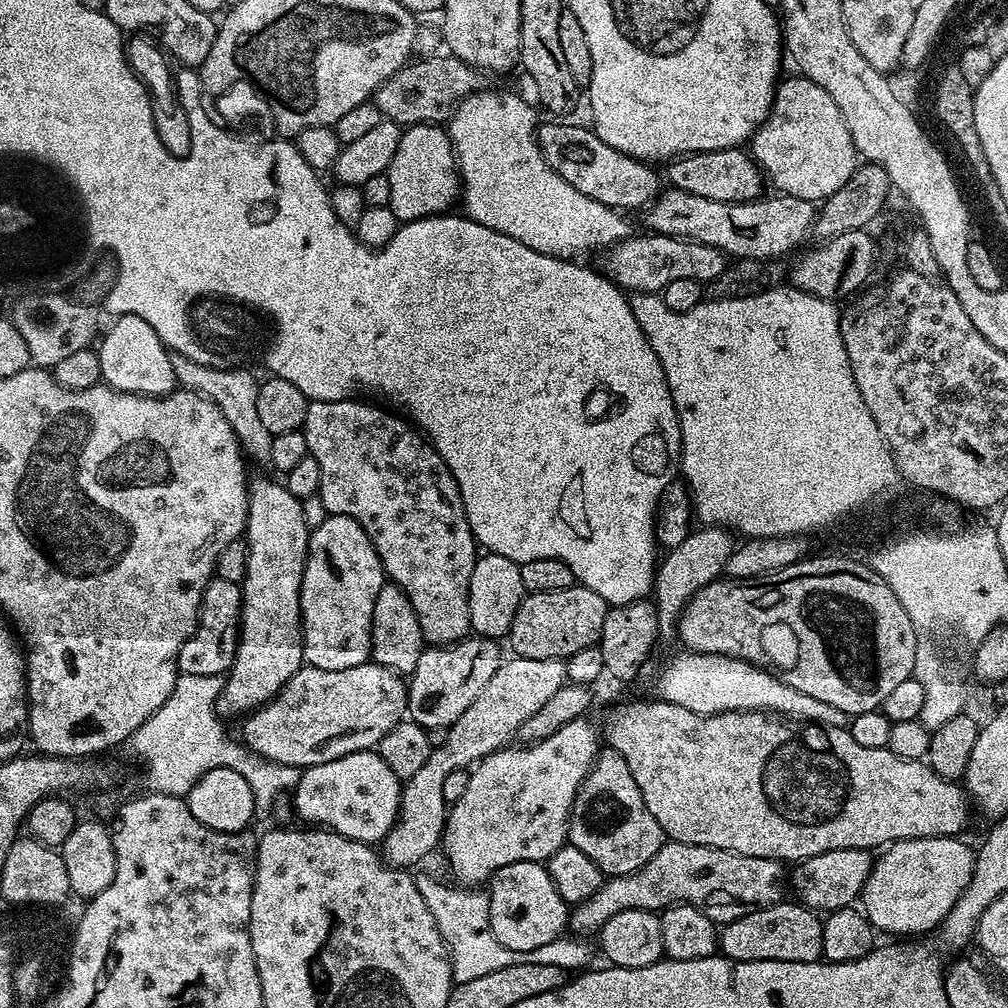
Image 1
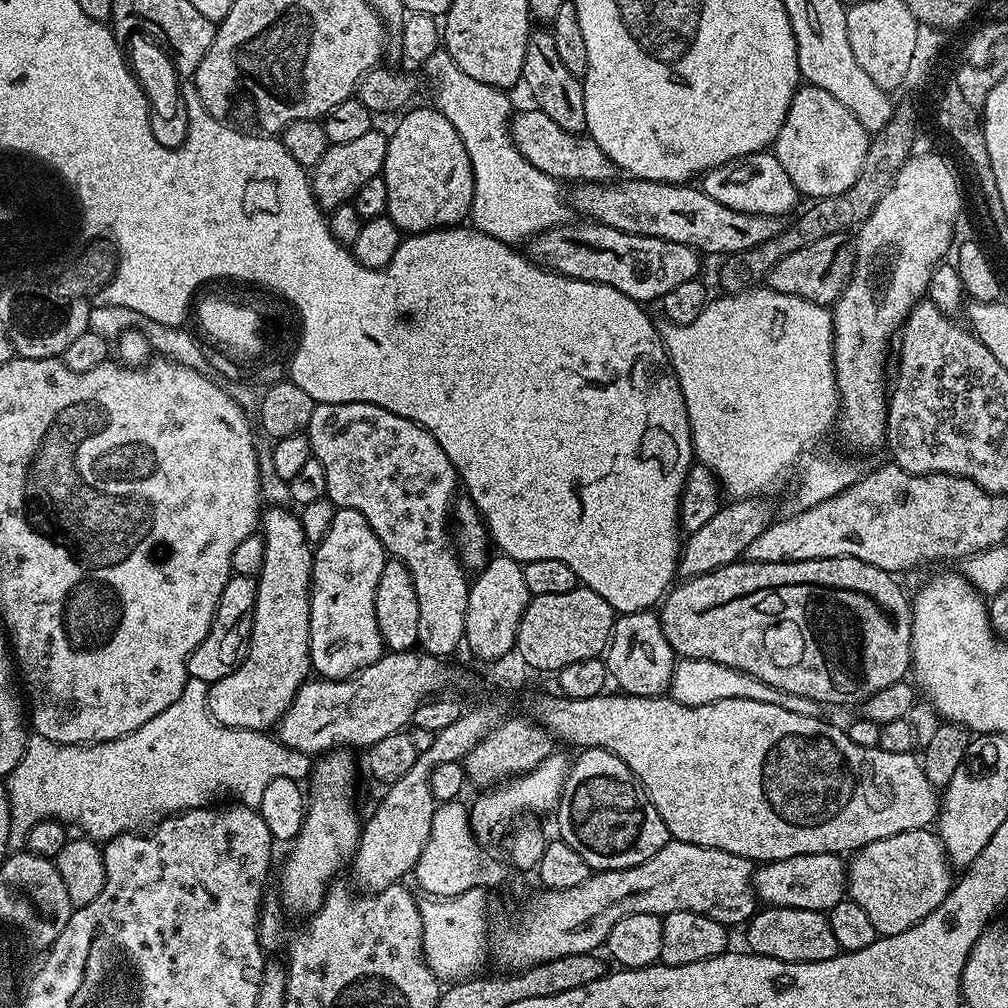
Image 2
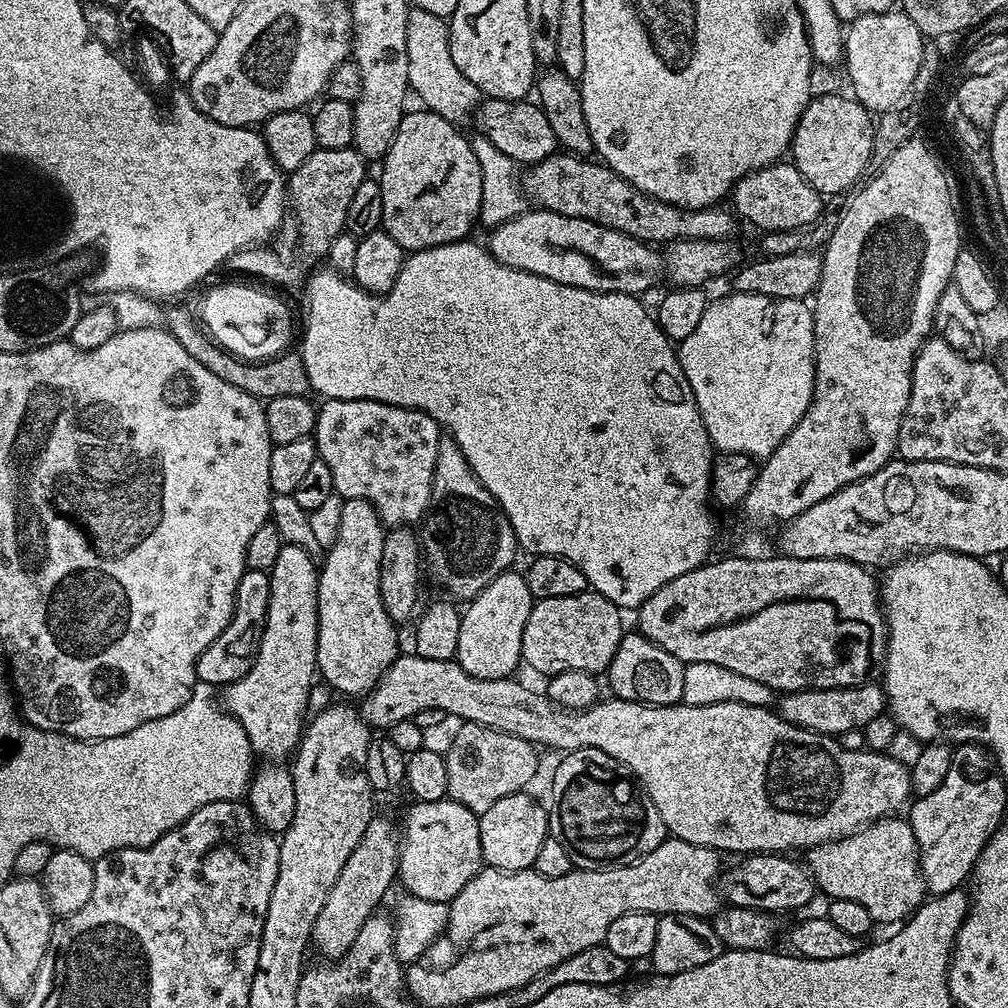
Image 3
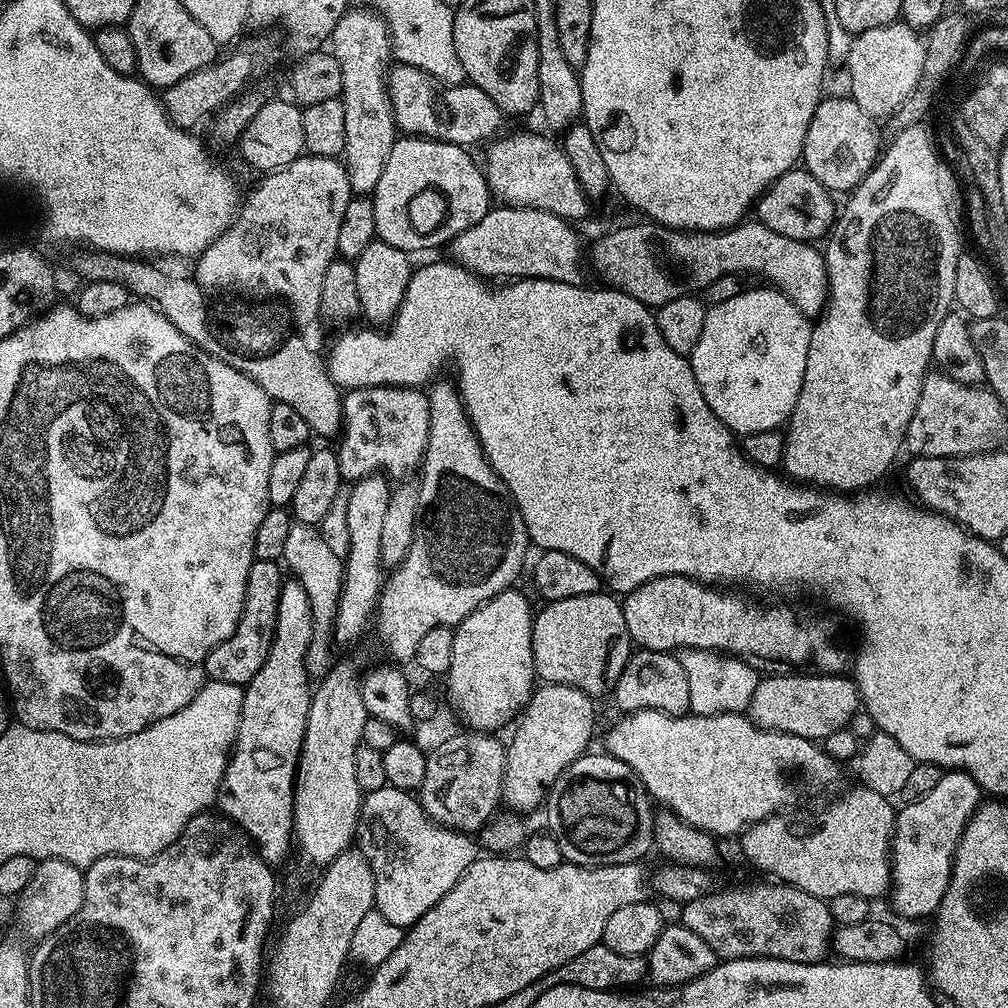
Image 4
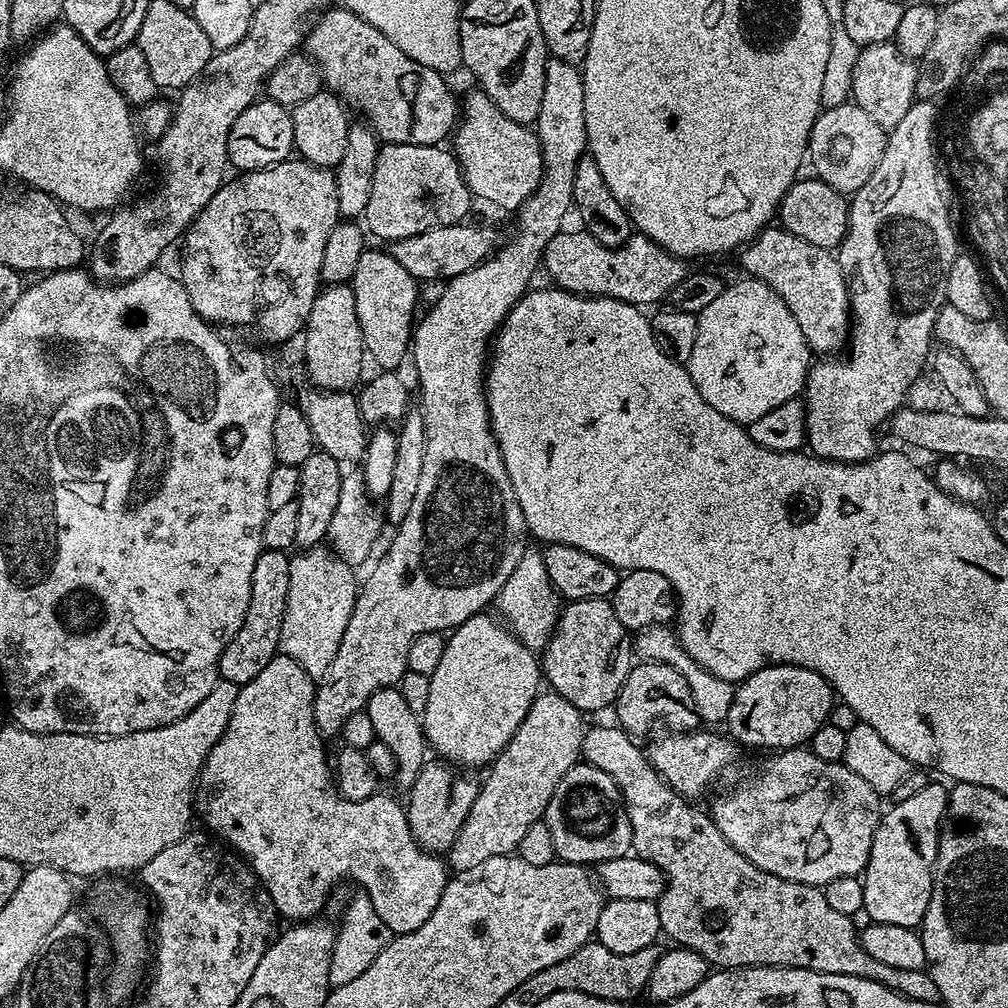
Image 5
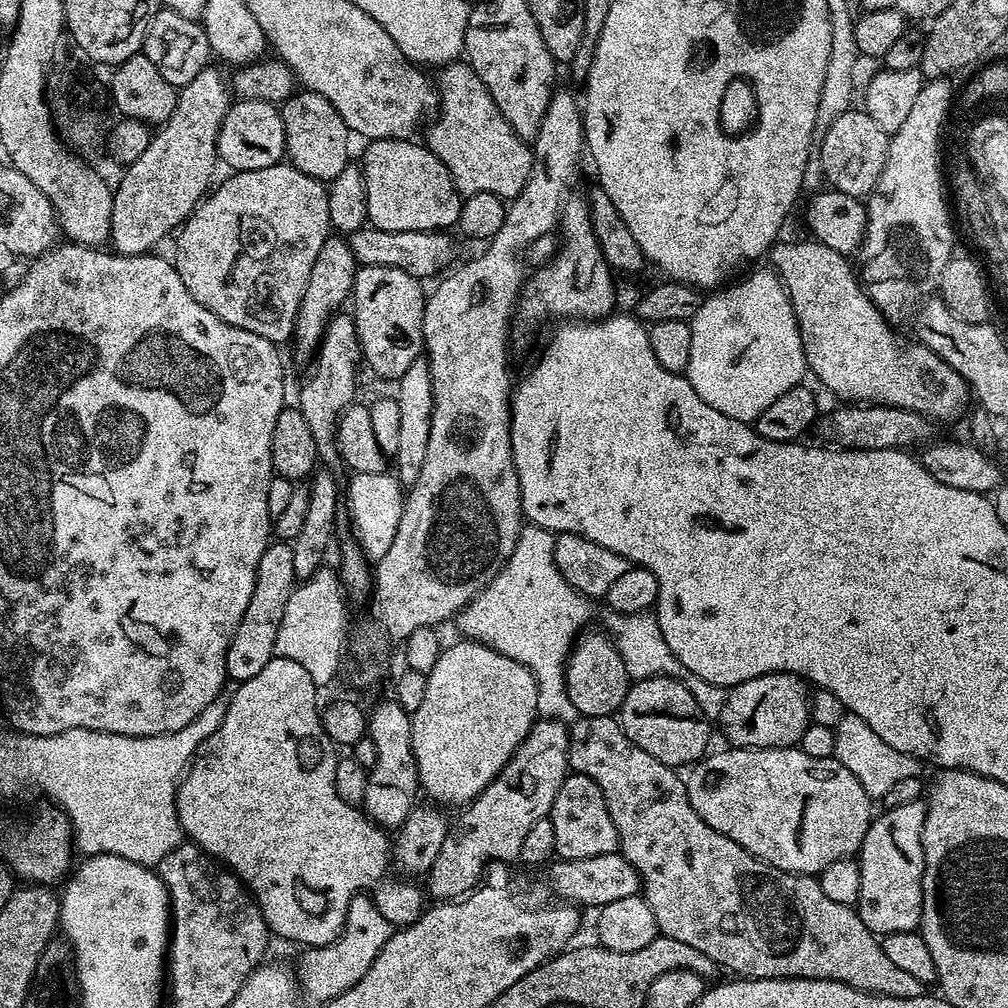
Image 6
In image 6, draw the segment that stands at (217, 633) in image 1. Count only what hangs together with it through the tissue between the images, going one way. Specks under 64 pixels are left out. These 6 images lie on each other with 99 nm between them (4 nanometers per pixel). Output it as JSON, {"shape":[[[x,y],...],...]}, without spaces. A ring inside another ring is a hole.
{"shape":[[[269,543],[262,559],[258,561],[254,594],[246,606],[246,614],[242,614],[242,622],[238,622],[238,630],[234,630],[234,638],[230,638],[230,646],[226,650],[229,681],[243,682],[254,678],[254,674],[259,674],[266,662],[276,655],[278,626],[282,626],[282,613],[290,603],[290,594],[296,589],[297,583],[291,543]]]}

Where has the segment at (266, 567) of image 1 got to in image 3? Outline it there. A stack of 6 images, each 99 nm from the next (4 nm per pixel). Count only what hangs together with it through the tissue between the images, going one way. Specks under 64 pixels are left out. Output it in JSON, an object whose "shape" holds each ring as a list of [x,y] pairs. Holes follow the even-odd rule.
{"shape":[[[285,544],[282,550],[278,550],[278,559],[274,562],[271,572],[268,573],[270,578],[270,602],[266,610],[266,622],[262,630],[262,638],[260,639],[260,649],[254,658],[254,662],[250,666],[250,670],[245,674],[242,679],[233,684],[227,685],[223,689],[224,700],[222,704],[231,715],[235,716],[237,722],[242,726],[242,730],[246,730],[246,734],[250,738],[250,746],[253,753],[257,757],[260,756],[264,760],[284,760],[287,761],[289,757],[295,753],[296,745],[300,743],[301,735],[306,727],[306,715],[304,711],[308,708],[308,695],[312,692],[312,679],[315,681],[318,676],[318,669],[316,667],[316,651],[318,650],[318,582],[320,581],[320,574],[318,571],[318,564],[315,560],[313,553],[302,550],[302,546],[294,546],[293,544]]]}

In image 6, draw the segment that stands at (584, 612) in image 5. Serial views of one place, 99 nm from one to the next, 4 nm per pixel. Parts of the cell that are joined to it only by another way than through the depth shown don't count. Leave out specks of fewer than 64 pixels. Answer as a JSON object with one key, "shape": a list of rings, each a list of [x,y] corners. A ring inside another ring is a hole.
{"shape":[[[585,630],[576,637],[568,663],[564,665],[564,681],[570,702],[574,702],[580,716],[613,716],[619,713],[630,683],[626,662],[618,654],[616,644],[607,631]]]}

